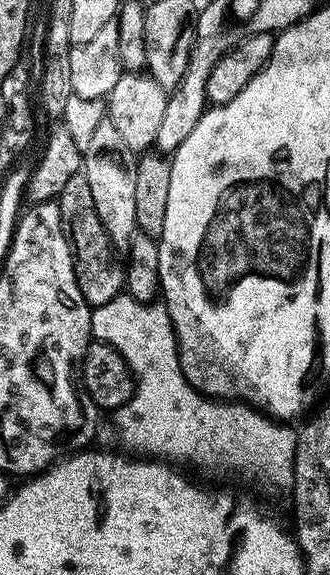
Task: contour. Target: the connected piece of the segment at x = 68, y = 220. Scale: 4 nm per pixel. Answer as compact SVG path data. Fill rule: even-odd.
M82 174L69 178L69 182L61 186L57 203L61 210L63 233L71 244L75 281L81 294L91 307L112 301L124 291L125 268L122 263L115 261L116 249L111 246L105 226L101 226L101 218L97 218L97 206L93 206L93 193L89 191L89 178Z

